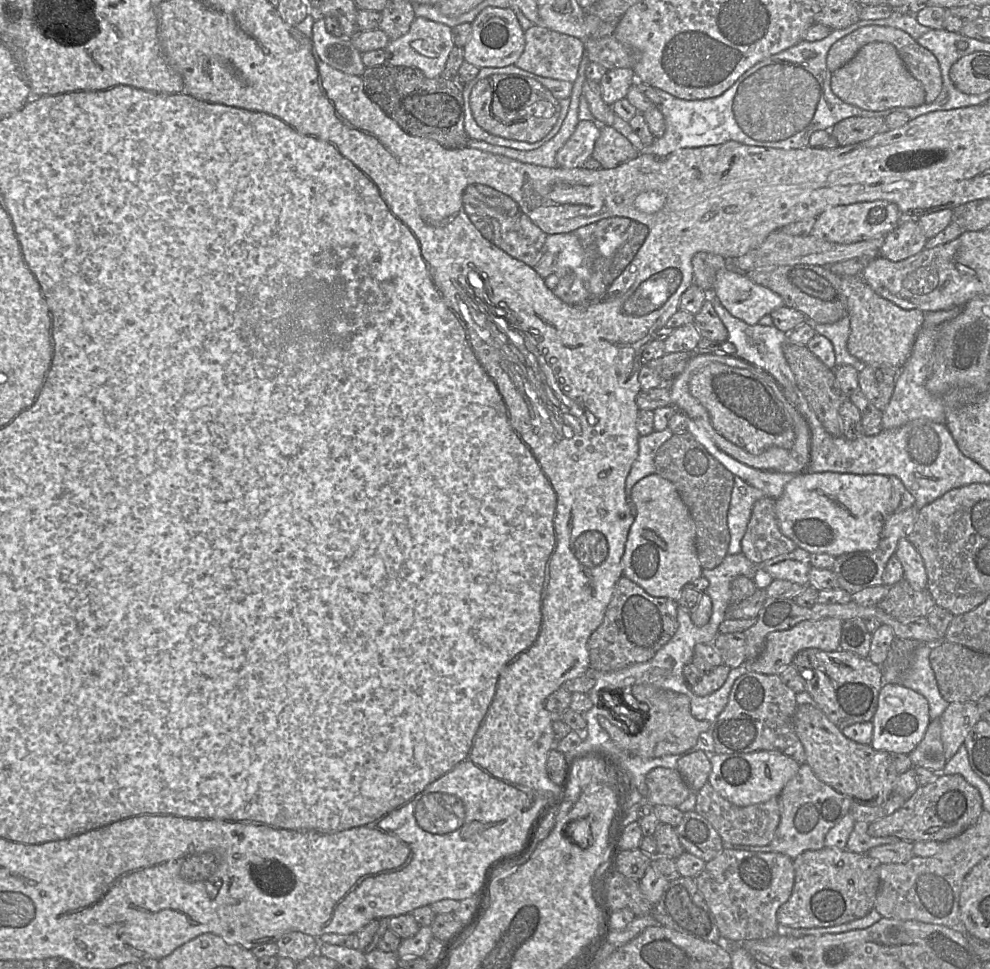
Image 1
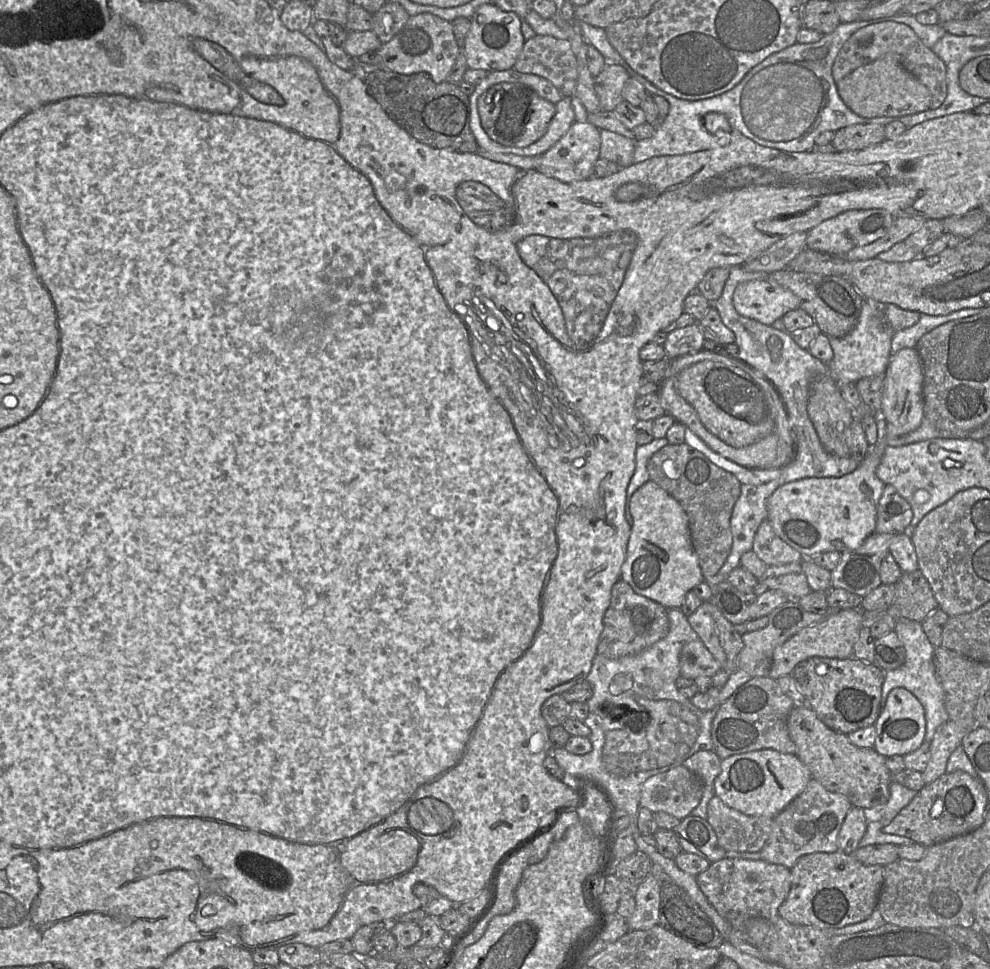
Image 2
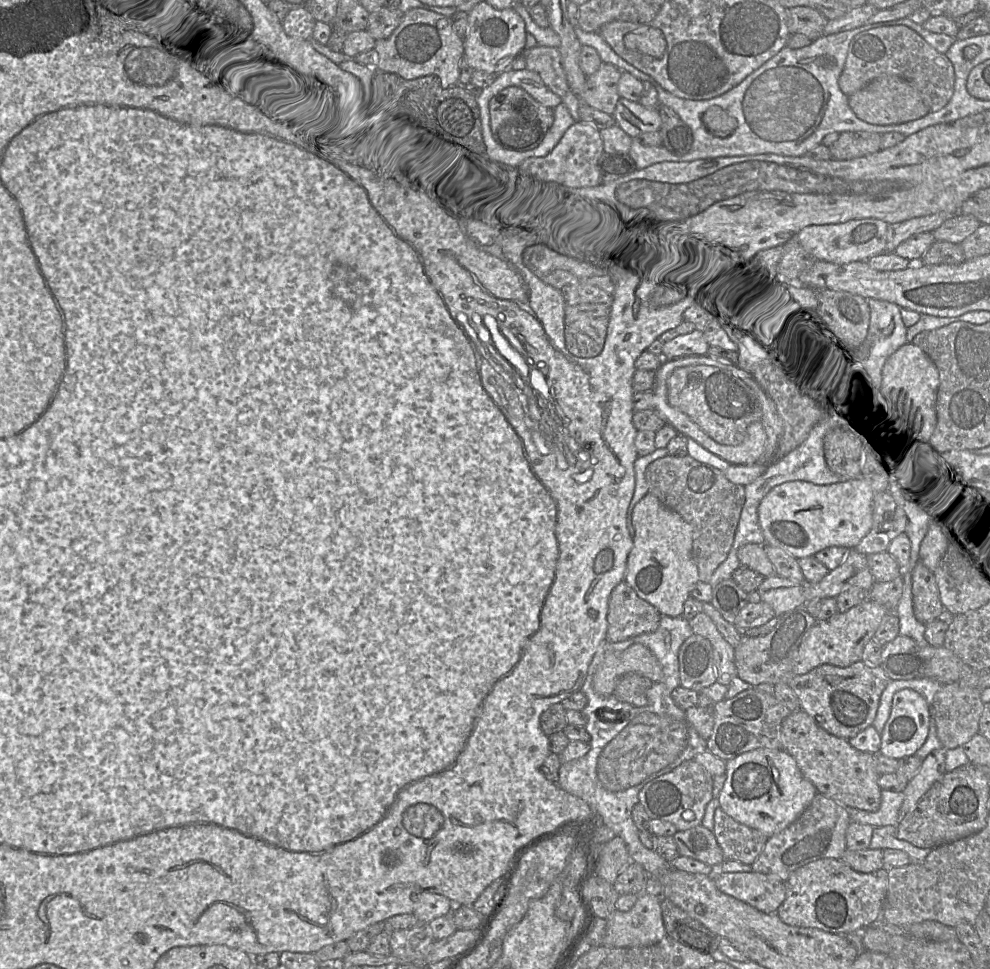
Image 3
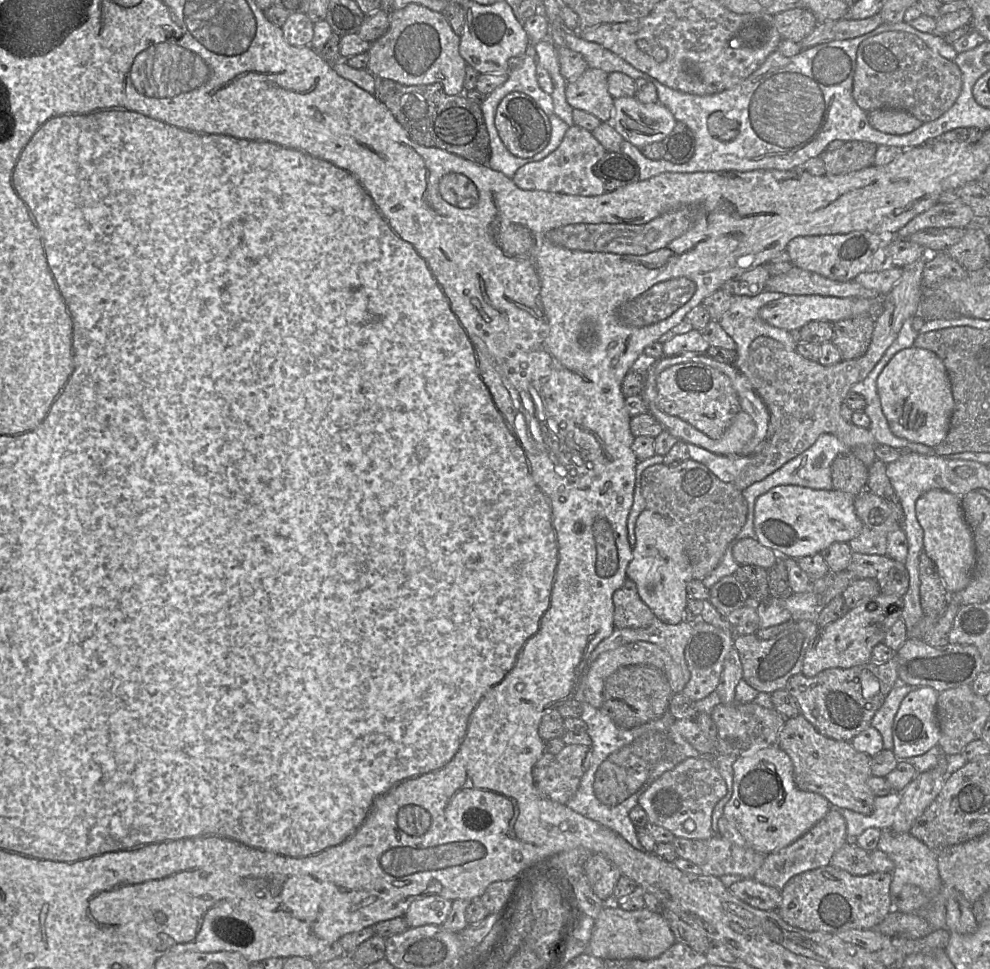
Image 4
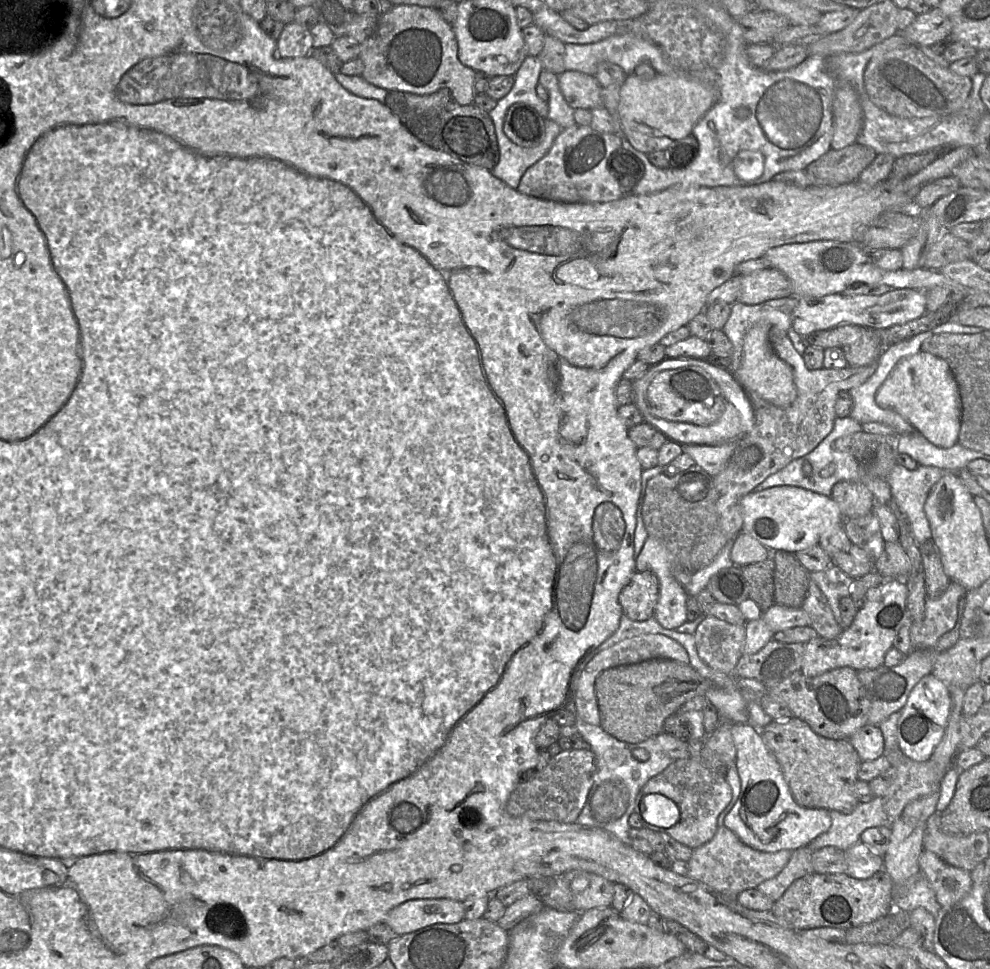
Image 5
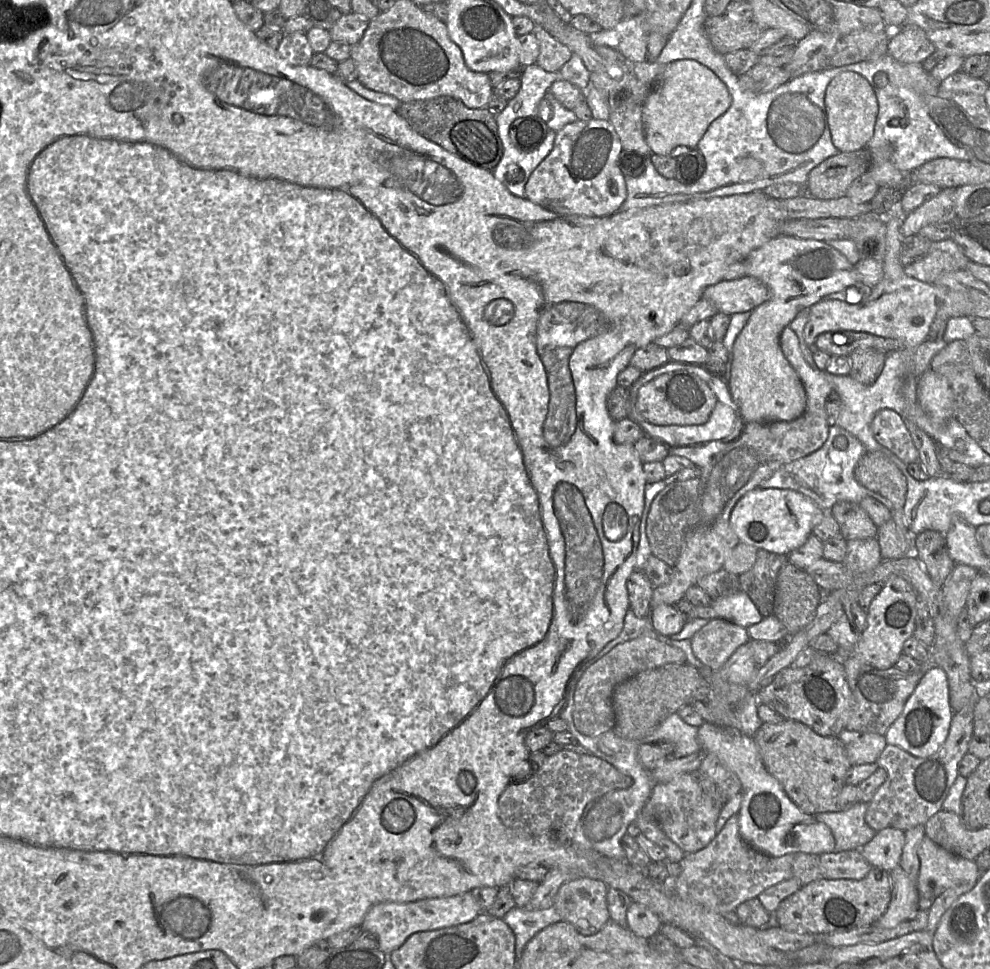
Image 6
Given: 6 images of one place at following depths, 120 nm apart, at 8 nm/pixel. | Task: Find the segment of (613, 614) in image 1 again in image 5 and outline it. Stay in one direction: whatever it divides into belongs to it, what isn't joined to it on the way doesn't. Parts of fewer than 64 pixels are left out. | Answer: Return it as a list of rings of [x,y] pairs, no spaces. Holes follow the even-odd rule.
[[[635,571],[619,595],[623,614],[634,621],[644,621],[654,616],[659,597],[659,584],[650,572]]]

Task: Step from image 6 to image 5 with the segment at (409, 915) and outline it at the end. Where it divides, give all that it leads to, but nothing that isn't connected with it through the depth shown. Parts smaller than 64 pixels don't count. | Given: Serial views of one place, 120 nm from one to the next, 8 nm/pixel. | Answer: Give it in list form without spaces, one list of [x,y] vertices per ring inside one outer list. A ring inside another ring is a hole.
[[[413,899],[393,908],[385,923],[398,935],[433,924],[454,924],[464,919],[463,902],[452,899]]]

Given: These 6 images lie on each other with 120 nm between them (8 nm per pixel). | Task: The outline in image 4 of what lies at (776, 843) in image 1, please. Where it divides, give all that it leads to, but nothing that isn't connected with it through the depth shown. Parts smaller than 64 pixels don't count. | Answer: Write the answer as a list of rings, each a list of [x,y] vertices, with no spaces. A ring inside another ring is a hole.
[[[831,807],[826,816],[802,837],[790,845],[765,855],[753,878],[765,885],[781,890],[793,876],[807,870],[830,864],[831,858],[847,843],[846,821],[838,809]]]

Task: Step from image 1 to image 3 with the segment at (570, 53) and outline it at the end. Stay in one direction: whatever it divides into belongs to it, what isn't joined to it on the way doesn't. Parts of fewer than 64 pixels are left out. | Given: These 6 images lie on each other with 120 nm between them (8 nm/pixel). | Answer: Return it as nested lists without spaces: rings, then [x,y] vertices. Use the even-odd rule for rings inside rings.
[[[537,45],[524,49],[513,60],[510,69],[530,70],[538,73],[547,88],[560,98],[569,90],[558,48]]]

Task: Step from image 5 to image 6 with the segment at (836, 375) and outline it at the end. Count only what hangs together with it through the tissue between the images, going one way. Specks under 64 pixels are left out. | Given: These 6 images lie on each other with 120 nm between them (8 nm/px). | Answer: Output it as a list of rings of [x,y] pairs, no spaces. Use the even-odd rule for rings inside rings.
[[[790,327],[783,329],[780,347],[803,383],[807,398],[806,409],[793,421],[748,423],[737,441],[729,443],[706,467],[701,468],[698,499],[690,516],[680,555],[673,566],[672,578],[667,584],[653,589],[651,609],[660,604],[675,605],[699,579],[723,568],[725,558],[740,542],[730,524],[730,514],[736,502],[784,464],[820,449],[828,438],[830,426],[827,421],[826,401],[834,391],[826,377],[828,372],[812,368],[806,362],[800,350],[799,339]]]

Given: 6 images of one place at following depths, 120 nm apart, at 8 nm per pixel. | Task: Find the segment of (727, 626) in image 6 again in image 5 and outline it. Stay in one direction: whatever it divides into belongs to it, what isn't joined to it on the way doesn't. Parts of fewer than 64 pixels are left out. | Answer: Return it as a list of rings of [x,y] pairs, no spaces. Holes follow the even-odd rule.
[[[706,616],[695,633],[695,647],[701,660],[715,671],[733,674],[743,655],[746,628],[713,616]]]

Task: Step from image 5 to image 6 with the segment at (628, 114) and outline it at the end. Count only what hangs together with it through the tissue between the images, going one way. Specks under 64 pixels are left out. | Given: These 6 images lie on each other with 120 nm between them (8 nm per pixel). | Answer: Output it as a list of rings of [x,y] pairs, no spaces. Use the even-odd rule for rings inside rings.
[[[695,60],[664,66],[661,78],[645,100],[642,112],[646,142],[652,154],[676,158],[697,145],[709,125],[731,105],[726,85],[709,68]]]

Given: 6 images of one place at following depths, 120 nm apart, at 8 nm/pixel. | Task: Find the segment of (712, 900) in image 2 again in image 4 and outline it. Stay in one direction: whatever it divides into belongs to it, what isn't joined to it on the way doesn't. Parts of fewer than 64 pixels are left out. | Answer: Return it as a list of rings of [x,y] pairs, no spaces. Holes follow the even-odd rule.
[[[741,878],[728,886],[729,891],[752,907],[762,910],[777,910],[781,902],[781,890],[756,881]]]

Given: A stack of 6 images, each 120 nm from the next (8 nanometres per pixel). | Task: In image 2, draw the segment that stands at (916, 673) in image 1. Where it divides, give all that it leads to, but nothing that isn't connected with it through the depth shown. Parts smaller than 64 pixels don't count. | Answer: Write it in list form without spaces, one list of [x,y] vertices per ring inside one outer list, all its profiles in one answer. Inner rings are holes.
[[[897,617],[894,631],[897,633],[899,640],[902,642],[905,648],[906,659],[901,667],[886,671],[884,673],[884,681],[880,700],[880,713],[885,706],[888,694],[892,689],[907,689],[920,701],[925,710],[925,741],[931,743],[936,730],[949,720],[945,708],[946,693],[935,674],[935,667],[933,663],[935,647],[927,638],[920,622],[912,621],[905,617]]]

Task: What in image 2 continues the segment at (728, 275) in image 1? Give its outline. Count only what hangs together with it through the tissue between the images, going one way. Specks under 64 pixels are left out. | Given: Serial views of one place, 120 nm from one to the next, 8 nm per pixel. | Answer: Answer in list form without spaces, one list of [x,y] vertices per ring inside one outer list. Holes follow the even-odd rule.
[[[766,280],[738,284],[733,305],[741,316],[771,326],[787,312],[799,308],[799,298],[790,290]]]

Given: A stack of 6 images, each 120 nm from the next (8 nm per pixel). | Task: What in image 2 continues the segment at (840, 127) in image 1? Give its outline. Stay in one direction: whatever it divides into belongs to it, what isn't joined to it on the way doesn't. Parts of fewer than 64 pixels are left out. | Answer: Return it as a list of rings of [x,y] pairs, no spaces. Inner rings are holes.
[[[854,124],[835,132],[831,142],[838,152],[857,151],[885,140],[885,127],[880,124]]]

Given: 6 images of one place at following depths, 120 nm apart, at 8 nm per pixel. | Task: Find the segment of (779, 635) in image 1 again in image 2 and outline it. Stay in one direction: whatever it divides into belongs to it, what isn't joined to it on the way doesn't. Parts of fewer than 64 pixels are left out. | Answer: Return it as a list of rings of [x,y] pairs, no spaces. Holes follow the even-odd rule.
[[[862,608],[840,610],[829,615],[821,622],[807,626],[779,646],[773,654],[773,662],[768,677],[777,680],[781,676],[791,675],[795,666],[811,657],[847,659],[852,657],[854,644],[864,626]]]

